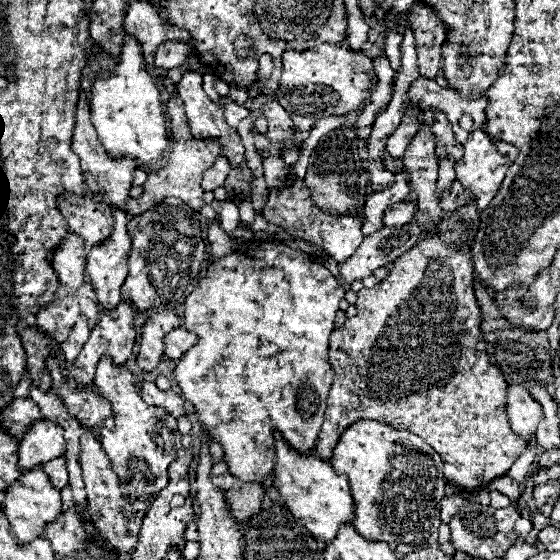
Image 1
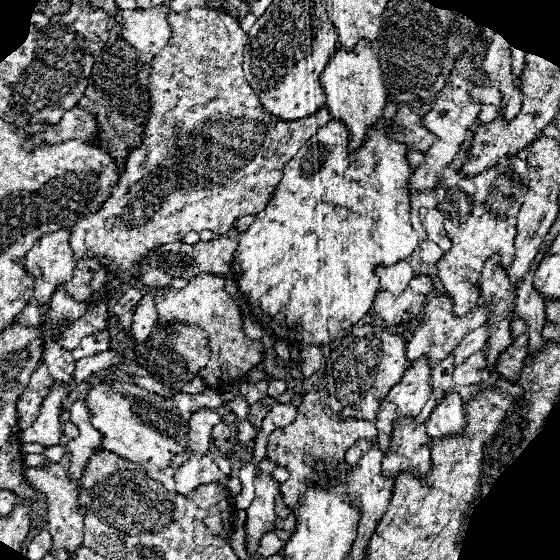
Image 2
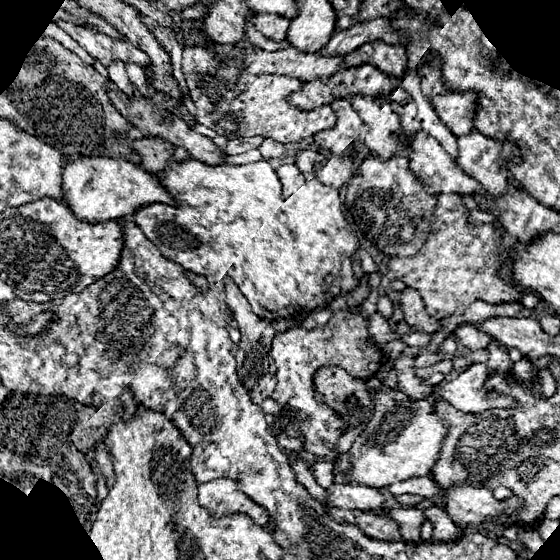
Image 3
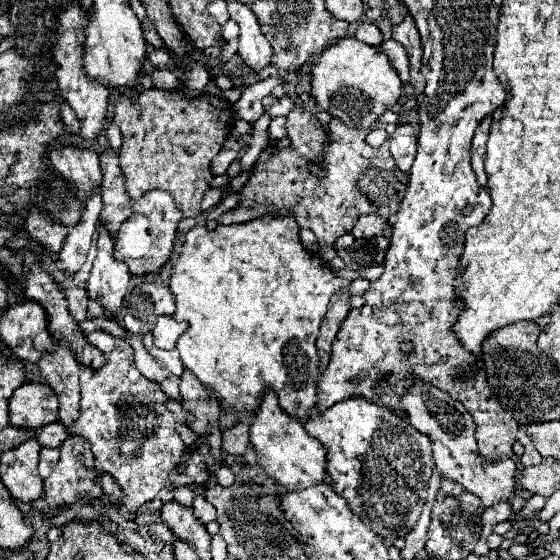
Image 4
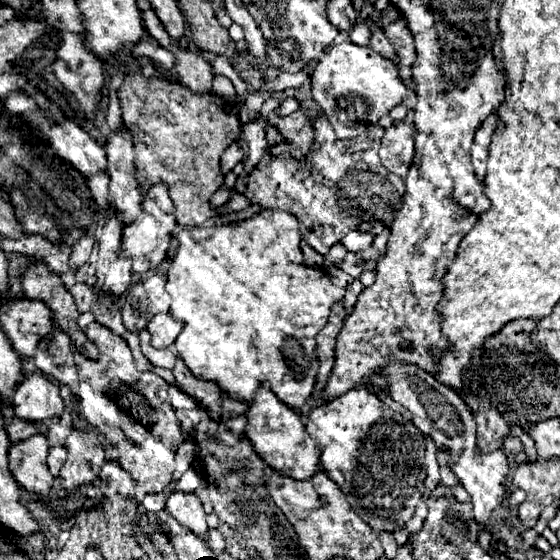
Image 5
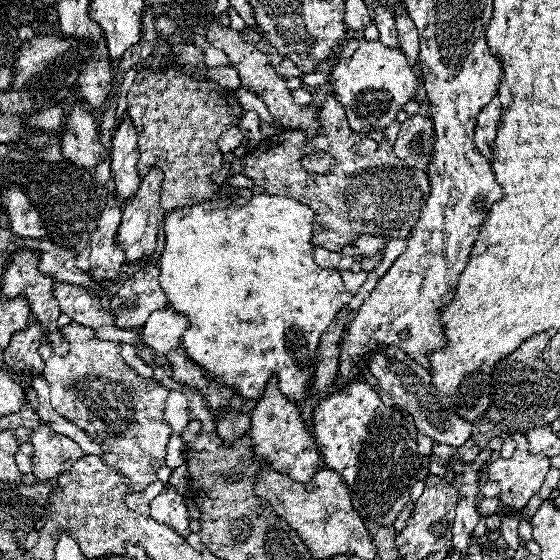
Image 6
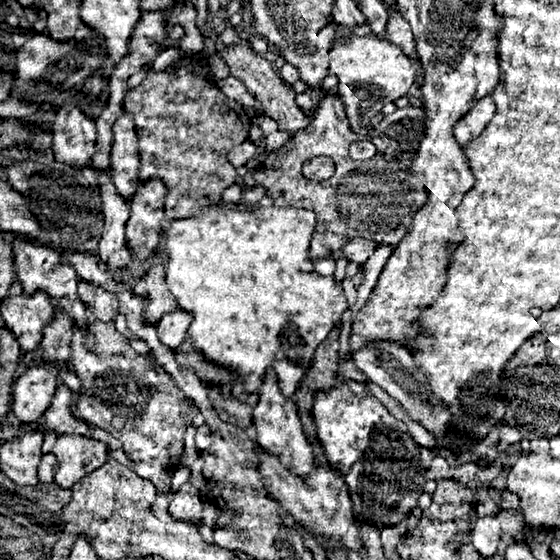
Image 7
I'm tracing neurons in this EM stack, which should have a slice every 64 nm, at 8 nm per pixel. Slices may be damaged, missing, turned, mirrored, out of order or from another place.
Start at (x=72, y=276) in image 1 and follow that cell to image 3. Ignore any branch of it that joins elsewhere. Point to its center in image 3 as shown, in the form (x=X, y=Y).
(x=455, y=110)

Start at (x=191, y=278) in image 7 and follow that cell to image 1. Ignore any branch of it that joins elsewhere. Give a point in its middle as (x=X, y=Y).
(x=264, y=317)

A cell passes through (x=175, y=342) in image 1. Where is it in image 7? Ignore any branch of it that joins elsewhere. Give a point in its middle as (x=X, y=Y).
(x=172, y=329)

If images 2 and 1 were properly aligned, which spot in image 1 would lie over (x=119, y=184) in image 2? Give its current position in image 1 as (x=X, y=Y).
(x=470, y=276)

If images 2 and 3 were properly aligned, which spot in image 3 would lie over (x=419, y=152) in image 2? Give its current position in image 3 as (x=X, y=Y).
(x=170, y=143)

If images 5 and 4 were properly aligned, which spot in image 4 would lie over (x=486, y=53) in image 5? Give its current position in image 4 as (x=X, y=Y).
(x=486, y=57)

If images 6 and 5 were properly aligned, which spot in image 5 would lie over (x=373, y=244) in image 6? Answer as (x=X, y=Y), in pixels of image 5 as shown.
(x=354, y=244)

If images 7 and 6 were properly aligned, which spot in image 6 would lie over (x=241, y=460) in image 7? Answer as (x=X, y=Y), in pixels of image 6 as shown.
(x=232, y=459)

